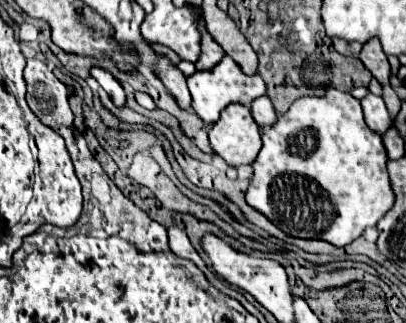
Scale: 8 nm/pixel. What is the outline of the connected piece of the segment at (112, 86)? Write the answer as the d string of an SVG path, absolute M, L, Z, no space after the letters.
M91 67L91 75L99 81L99 85L111 95L111 99L113 99L113 103L115 105L125 105L125 91L123 91L123 87L121 87L121 83L107 71L107 69L103 69L103 67Z

